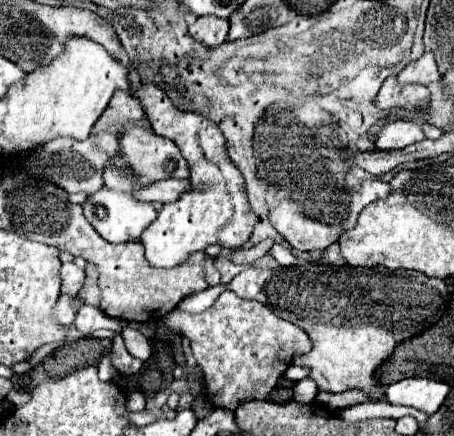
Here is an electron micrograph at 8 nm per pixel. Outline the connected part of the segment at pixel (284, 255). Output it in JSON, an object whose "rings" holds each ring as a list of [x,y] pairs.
{"rings":[[[273,245],[273,249],[269,251],[277,261],[279,261],[279,265],[283,265],[283,267],[291,267],[291,265],[295,265],[297,263],[297,257],[289,251],[289,249],[285,249],[283,245]]]}

